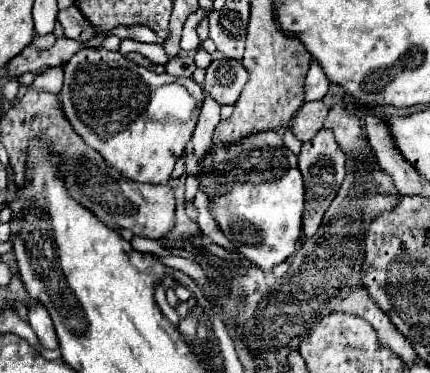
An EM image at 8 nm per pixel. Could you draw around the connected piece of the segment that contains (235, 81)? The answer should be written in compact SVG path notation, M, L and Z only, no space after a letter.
M217 57L205 69L203 91L219 105L235 105L247 83L247 73L241 61Z

